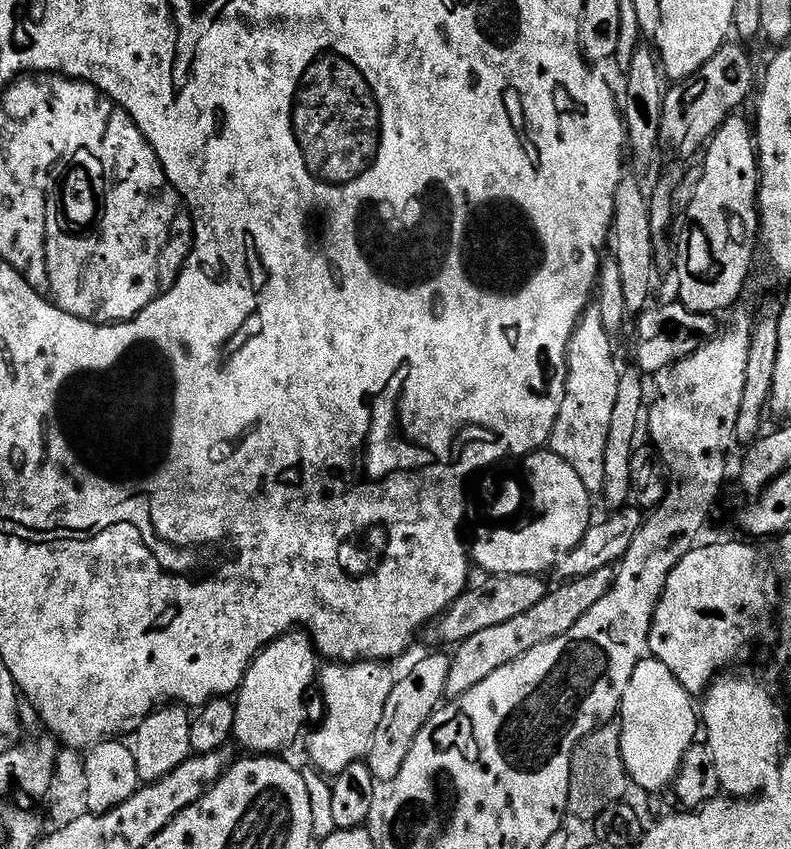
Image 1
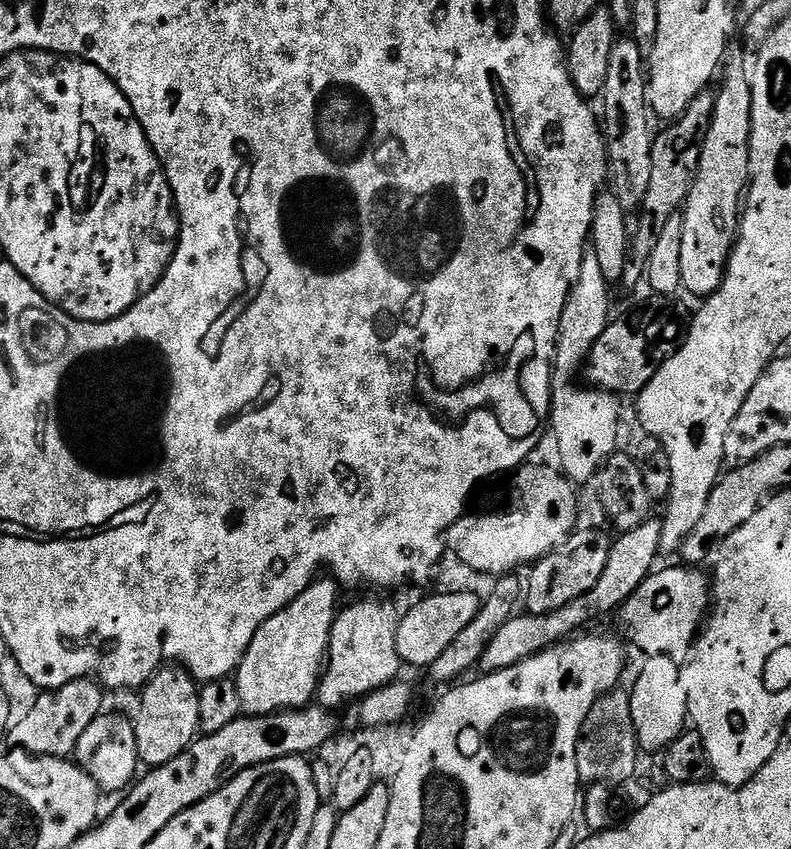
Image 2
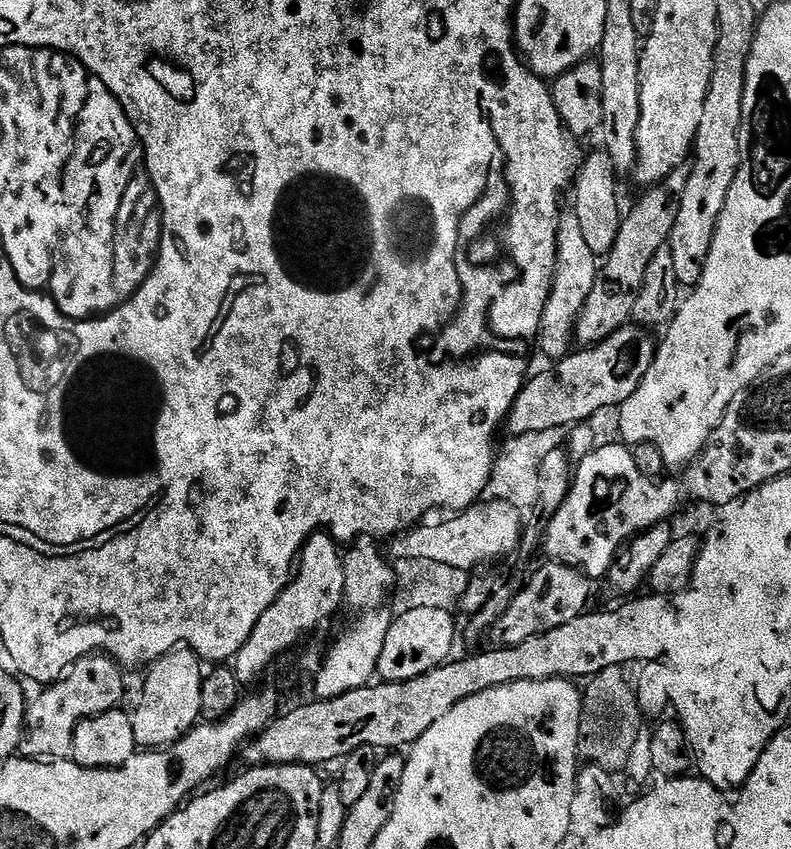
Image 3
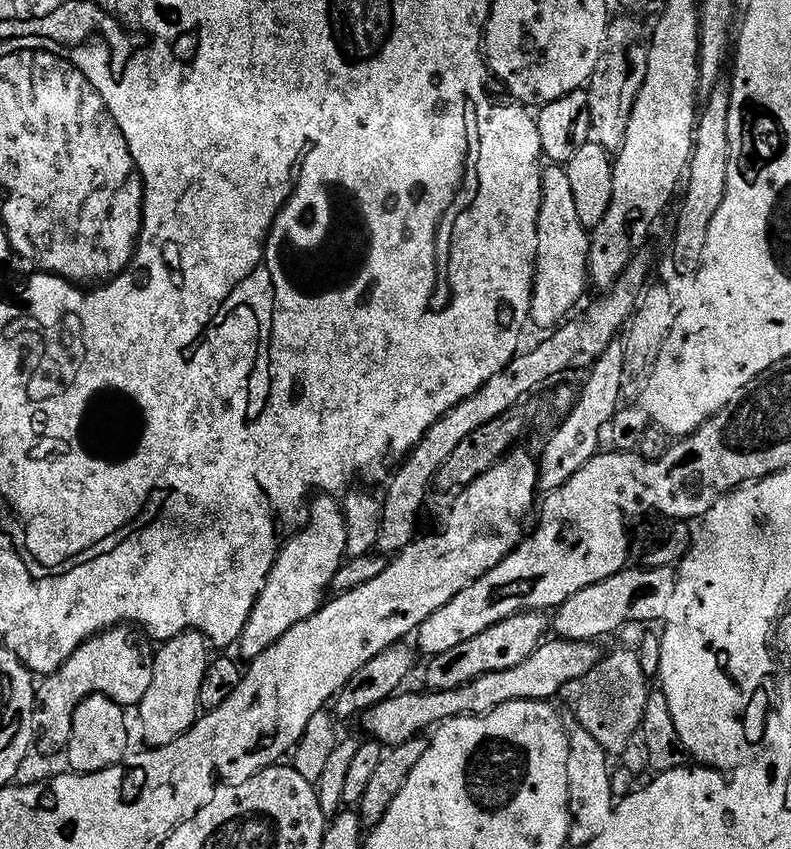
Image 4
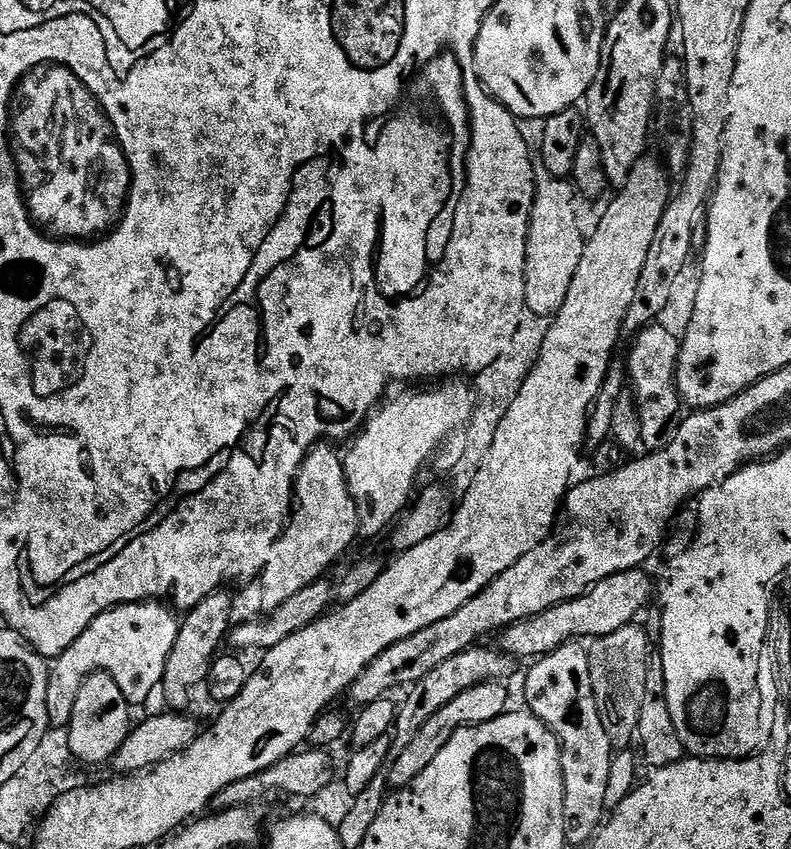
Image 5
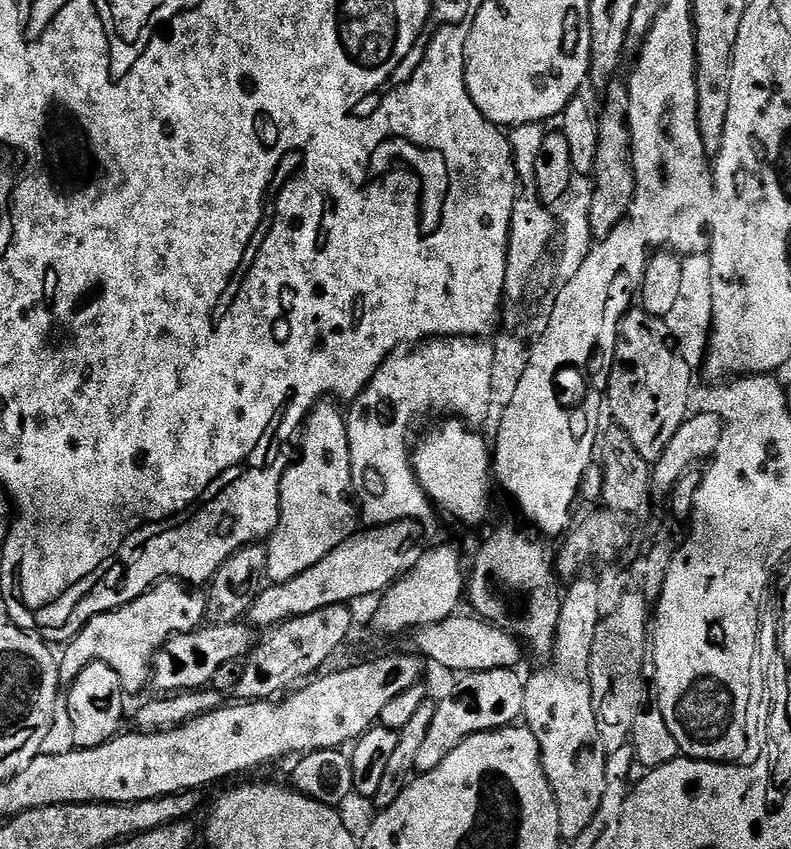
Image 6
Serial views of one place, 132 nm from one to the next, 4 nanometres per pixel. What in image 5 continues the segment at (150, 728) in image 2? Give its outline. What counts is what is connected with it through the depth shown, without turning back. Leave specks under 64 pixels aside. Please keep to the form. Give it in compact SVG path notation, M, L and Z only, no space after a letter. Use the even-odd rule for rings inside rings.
M221 590L202 598L194 607L187 609L183 617L180 633L174 642L174 650L170 650L170 658L166 662L164 671L163 687L169 705L176 710L184 708L193 703L196 691L205 683L208 671L211 670L212 662L221 651L220 643L225 643L230 629L233 627L232 600Z

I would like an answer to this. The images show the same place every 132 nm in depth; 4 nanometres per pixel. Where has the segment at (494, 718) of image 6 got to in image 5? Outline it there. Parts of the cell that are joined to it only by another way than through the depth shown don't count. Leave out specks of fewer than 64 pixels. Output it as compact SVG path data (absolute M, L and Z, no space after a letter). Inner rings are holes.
M500 682L479 684L458 694L458 698L454 698L454 702L442 706L442 710L438 710L438 714L434 714L434 718L430 718L430 722L426 722L426 726L422 726L422 730L414 738L414 742L410 742L410 746L401 748L395 753L394 759L387 769L389 785L393 789L399 790L410 782L414 782L414 778L418 778L418 774L422 774L422 770L426 770L426 766L430 766L430 762L434 762L434 758L438 758L442 746L446 746L446 742L450 742L450 738L458 729L473 728L475 724L485 724L509 711L508 692L504 687L505 685Z

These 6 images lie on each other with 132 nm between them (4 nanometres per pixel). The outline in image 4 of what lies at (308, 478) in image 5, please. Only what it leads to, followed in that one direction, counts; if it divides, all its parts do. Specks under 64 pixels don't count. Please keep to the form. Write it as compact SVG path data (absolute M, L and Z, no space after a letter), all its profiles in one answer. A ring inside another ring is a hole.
M332 494L317 495L311 501L306 523L285 543L276 556L266 586L262 590L262 594L256 599L252 616L246 622L244 633L239 638L238 649L240 648L241 654L245 656L245 661L257 660L262 653L270 650L270 646L274 646L274 642L278 642L278 638L282 638L282 634L286 634L298 622L310 618L317 610L324 607L329 599L332 583L336 581L336 575L340 573L340 568L347 556L348 518L344 514L343 503Z

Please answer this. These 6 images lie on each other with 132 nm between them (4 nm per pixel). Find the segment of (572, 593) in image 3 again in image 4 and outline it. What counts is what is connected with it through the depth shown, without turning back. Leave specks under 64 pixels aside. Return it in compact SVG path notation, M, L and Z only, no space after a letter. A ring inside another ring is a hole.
M540 610L519 612L516 616L490 626L490 630L482 630L482 634L469 638L467 642L446 650L446 654L431 657L427 661L427 687L442 692L451 688L458 689L482 678L482 674L492 674L494 670L508 670L510 666L518 666L518 662L526 662L526 658L530 658L530 654L534 654L549 635L550 620L544 616L547 615Z

